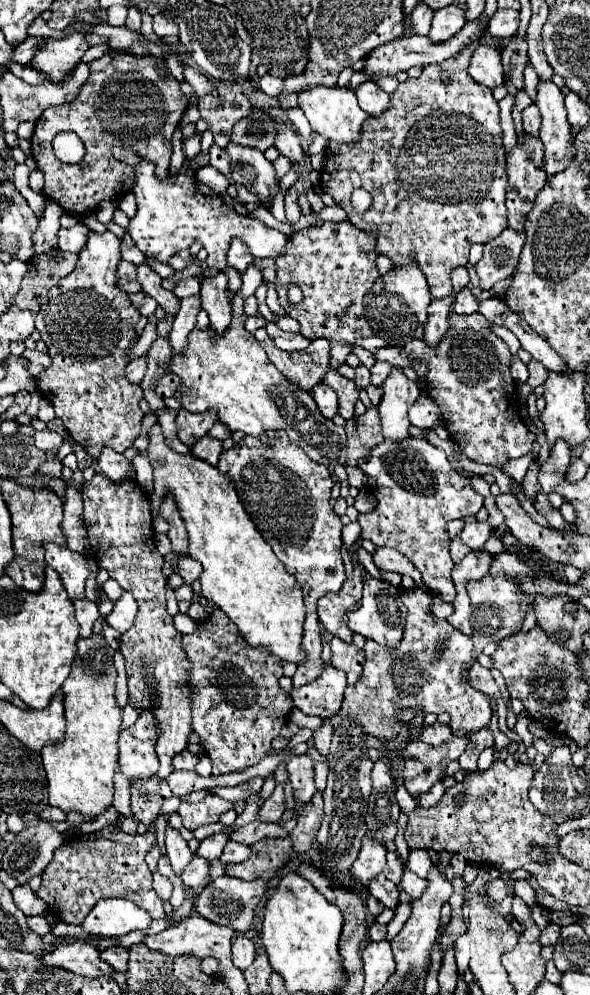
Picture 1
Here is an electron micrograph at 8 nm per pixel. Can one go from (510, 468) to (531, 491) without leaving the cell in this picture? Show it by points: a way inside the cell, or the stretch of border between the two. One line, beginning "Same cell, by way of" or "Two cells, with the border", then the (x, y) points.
Two cells, with the border (521, 483), (523, 482), (525, 475), (527, 474), (528, 468), (534, 462), (537, 461)

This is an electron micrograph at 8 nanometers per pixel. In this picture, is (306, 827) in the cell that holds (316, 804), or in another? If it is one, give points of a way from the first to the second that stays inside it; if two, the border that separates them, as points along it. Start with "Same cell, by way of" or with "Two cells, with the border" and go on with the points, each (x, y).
Same cell, by way of (311, 816)

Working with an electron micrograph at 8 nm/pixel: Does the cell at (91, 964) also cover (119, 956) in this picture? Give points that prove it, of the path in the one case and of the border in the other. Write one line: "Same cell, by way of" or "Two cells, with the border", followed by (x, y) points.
Two cells, with the border (99, 951), (99, 957), (103, 961), (105, 961), (105, 963), (108, 963), (111, 967), (114, 967), (114, 970)

